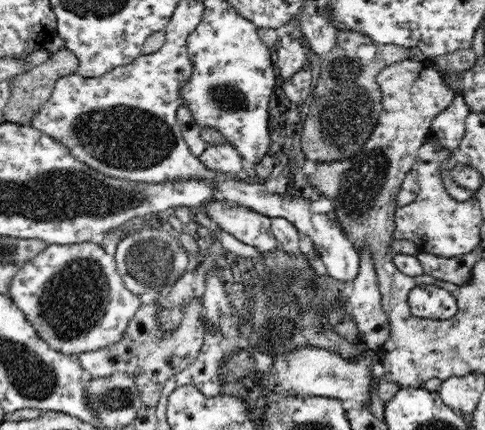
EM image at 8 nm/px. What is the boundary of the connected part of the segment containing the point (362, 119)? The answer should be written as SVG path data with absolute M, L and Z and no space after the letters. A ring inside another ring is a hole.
M357 31L338 32L337 44L321 59L319 80L312 90L311 120L307 118L303 125L307 138L302 150L306 160L335 162L358 154L382 111L382 95L376 76L386 66L409 59L410 54L407 47L379 44Z

